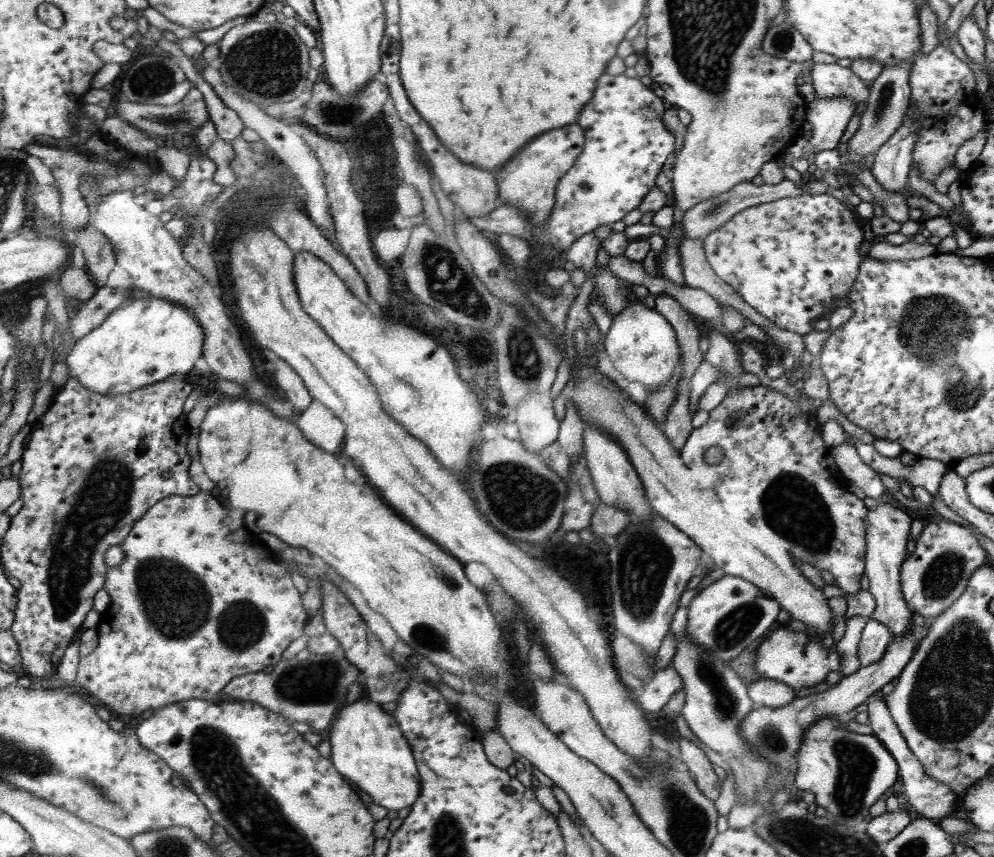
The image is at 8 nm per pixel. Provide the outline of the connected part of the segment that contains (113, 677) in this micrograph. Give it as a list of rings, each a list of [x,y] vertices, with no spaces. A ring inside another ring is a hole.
[[[200,491],[194,496],[180,496],[172,494],[160,499],[154,506],[134,523],[128,536],[122,541],[124,560],[109,568],[104,590],[110,595],[109,608],[100,615],[100,622],[96,626],[98,641],[95,649],[86,656],[79,657],[79,665],[75,682],[87,689],[93,701],[128,716],[141,715],[149,708],[158,709],[169,704],[188,699],[215,700],[223,688],[234,678],[251,672],[262,671],[266,666],[275,666],[282,659],[282,652],[288,648],[290,642],[302,636],[304,627],[310,618],[303,607],[301,594],[295,587],[291,574],[276,558],[273,550],[268,550],[266,544],[254,536],[250,530],[244,528],[244,512],[222,508],[222,503],[215,492]]]

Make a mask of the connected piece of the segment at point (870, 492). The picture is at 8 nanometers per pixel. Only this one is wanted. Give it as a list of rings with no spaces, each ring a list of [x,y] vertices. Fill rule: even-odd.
[[[844,442],[831,447],[830,454],[841,475],[860,495],[880,500],[886,487],[879,474],[862,462],[854,445]]]

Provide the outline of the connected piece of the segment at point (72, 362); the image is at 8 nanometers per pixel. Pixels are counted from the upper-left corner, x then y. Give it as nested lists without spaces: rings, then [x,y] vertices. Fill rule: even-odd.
[[[148,294],[130,299],[122,307],[113,310],[102,325],[78,339],[74,350],[66,356],[65,363],[70,370],[69,376],[79,380],[84,388],[100,395],[122,395],[165,380],[174,374],[185,375],[195,369],[194,363],[202,358],[204,338],[204,329],[189,308]]]

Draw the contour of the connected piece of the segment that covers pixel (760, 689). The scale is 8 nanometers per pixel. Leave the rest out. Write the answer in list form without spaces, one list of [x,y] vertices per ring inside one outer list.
[[[761,677],[747,688],[749,697],[757,706],[786,706],[796,698],[795,689],[777,680]]]

